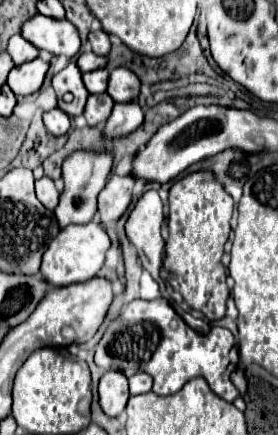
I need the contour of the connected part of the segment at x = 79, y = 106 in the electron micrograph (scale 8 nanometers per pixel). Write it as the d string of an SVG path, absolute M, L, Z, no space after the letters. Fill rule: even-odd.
M70 63L68 67L64 67L60 73L56 73L52 77L52 87L58 95L58 109L62 109L64 113L68 113L70 117L76 117L84 111L86 99L88 99L88 91L82 83L82 73L78 69L76 63ZM64 93L72 93L74 99L70 103L66 103L62 97Z

